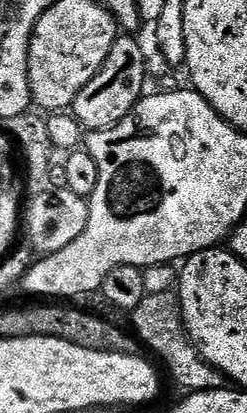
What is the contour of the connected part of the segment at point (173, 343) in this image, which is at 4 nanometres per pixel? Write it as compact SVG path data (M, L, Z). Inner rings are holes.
M157 292L146 293L141 304L130 311L129 318L135 327L133 333L148 351L152 350L161 361L167 365L169 373L175 377L179 386L184 386L184 391L200 394L206 390L224 389L225 379L222 372L214 370L209 363L197 352L197 348L187 335L187 328L183 324L183 313L179 303L178 293Z

